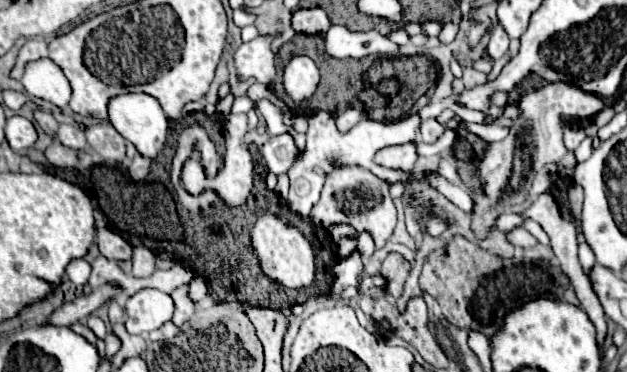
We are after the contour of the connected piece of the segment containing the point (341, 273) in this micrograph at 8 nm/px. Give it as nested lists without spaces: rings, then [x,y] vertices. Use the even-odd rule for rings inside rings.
[[[354,252],[350,258],[340,258],[332,266],[332,272],[334,272],[334,284],[332,284],[330,296],[342,294],[348,286],[358,286],[362,292],[368,290],[370,286],[378,286],[378,288],[386,286],[386,280],[382,276],[374,276],[374,278],[364,276],[362,260],[358,252]]]

